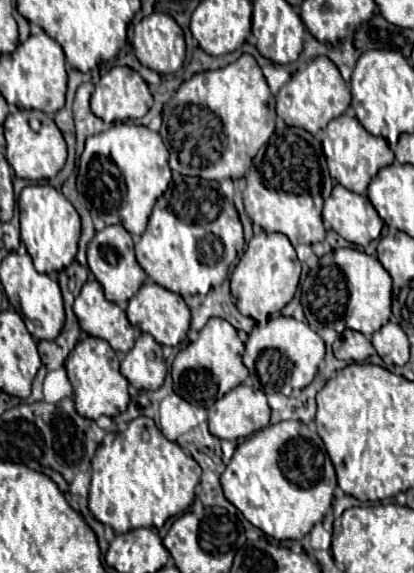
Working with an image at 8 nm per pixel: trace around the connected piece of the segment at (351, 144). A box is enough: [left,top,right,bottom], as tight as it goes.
[322,115,393,193]

